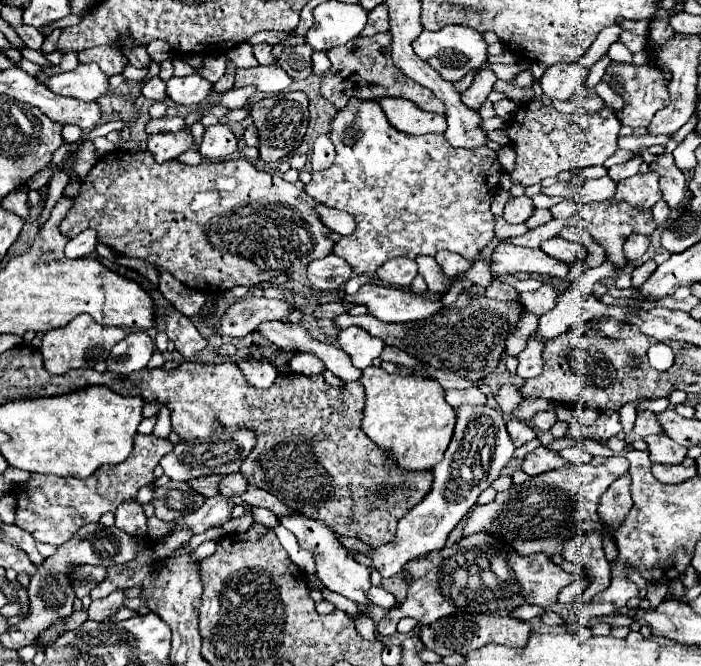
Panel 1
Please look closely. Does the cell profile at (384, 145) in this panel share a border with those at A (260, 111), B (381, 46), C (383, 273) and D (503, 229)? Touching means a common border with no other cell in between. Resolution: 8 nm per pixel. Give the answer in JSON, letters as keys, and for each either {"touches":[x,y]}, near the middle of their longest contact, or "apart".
{"A":"apart","B":{"touches":[358,99]},"C":{"touches":[390,258]},"D":{"touches":[494,226]}}

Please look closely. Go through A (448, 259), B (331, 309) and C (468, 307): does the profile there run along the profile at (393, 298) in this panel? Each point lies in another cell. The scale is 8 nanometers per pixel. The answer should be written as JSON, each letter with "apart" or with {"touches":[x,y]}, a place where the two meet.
{"A":"apart","B":{"touches":[346,302]},"C":{"touches":[404,322]}}

